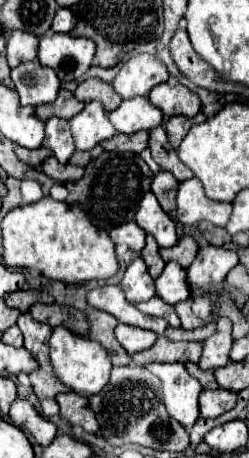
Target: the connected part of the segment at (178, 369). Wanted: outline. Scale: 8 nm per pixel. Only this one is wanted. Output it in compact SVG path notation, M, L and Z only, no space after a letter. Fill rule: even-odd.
M152 363L146 365L156 377L162 379L164 385L164 405L168 413L180 421L186 429L190 429L200 411L198 411L198 395L202 393L200 381L196 381L184 367L184 363Z

